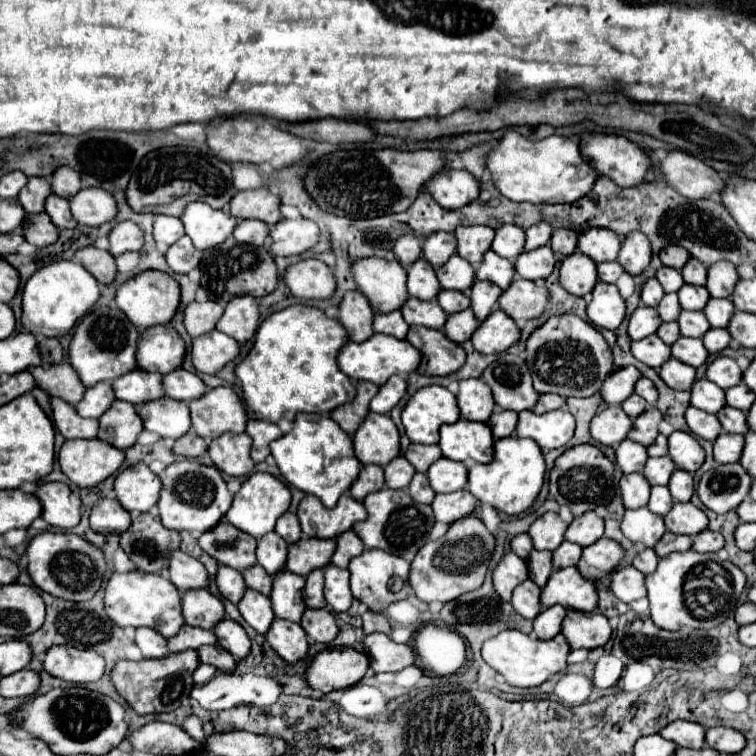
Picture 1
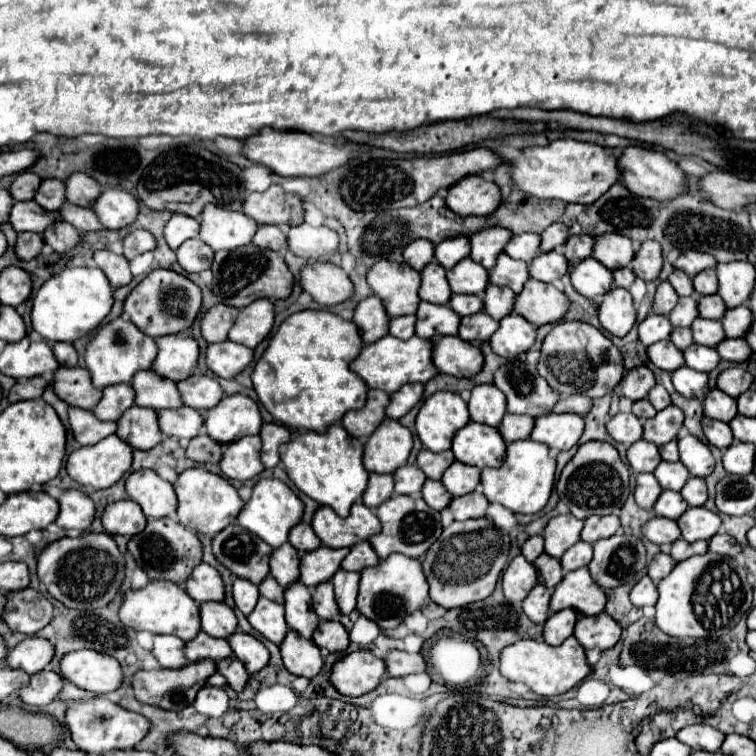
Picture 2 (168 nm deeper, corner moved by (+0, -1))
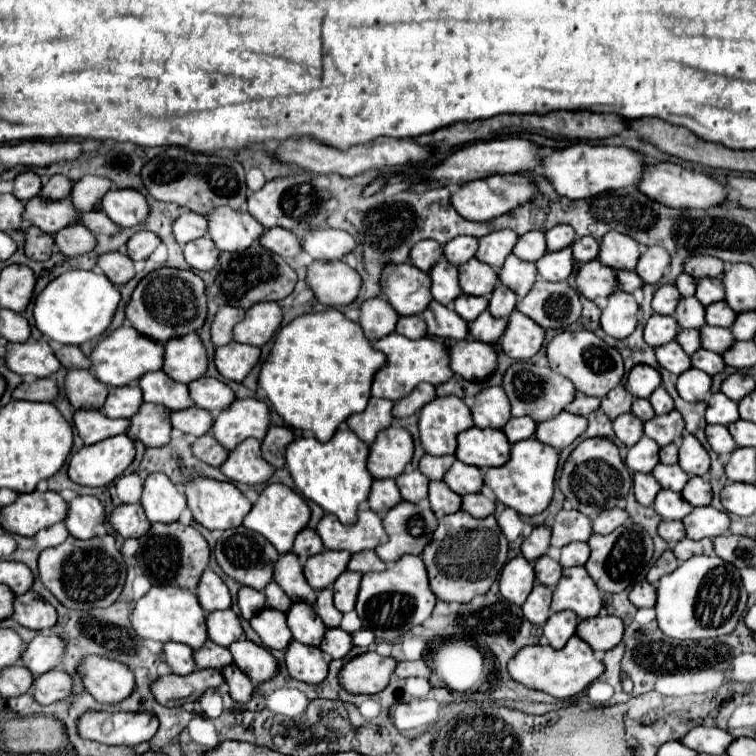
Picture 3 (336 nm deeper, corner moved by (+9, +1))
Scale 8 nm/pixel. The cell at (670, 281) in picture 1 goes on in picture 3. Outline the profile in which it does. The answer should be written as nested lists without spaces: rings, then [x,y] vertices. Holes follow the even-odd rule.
[[[683,273],[679,279],[677,279],[677,289],[681,291],[681,295],[683,297],[691,297],[691,295],[695,295],[695,289],[697,289],[697,279],[695,277],[691,277],[691,275],[687,275],[687,273]]]

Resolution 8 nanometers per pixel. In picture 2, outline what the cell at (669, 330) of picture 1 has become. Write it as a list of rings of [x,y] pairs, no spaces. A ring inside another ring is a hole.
[[[672,329],[670,333],[670,341],[678,347],[678,349],[686,349],[690,343],[692,343],[692,335],[690,335],[690,329]]]

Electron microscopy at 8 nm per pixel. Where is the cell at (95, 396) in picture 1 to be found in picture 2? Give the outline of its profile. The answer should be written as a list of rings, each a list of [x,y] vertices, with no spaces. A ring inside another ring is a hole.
[[[110,385],[102,389],[102,399],[92,409],[100,421],[116,421],[122,411],[134,405],[134,391],[130,385]]]

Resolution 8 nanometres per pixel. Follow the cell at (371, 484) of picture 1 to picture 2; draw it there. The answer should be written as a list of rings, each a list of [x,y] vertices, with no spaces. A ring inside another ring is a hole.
[[[370,473],[368,487],[362,495],[362,501],[366,507],[376,509],[380,503],[384,503],[394,491],[394,479],[392,475],[382,475],[382,473]]]

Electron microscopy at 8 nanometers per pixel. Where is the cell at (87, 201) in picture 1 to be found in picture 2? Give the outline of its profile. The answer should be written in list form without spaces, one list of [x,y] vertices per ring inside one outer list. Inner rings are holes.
[[[106,189],[90,205],[106,229],[122,229],[138,215],[138,201],[122,189]]]

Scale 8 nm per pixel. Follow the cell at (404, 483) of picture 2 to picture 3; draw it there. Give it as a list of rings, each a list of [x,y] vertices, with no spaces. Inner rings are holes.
[[[409,471],[409,473],[403,473],[403,477],[395,479],[395,483],[399,485],[401,489],[401,495],[405,501],[411,501],[411,503],[419,503],[421,499],[427,497],[427,491],[429,491],[429,479],[419,471]]]

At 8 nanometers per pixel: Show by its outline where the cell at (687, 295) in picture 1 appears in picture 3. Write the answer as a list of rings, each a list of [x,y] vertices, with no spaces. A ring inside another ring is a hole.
[[[719,301],[715,305],[707,307],[707,323],[715,327],[731,327],[737,319],[737,313],[725,305],[725,301]]]

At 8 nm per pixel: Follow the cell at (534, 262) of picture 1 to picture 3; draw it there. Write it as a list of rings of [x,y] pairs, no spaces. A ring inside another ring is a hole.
[[[571,249],[547,253],[545,257],[541,257],[541,261],[537,261],[537,269],[545,281],[567,281],[575,269],[575,259]]]

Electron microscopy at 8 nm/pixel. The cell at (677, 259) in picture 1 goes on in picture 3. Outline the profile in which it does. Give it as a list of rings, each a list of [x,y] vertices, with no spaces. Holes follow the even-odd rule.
[[[691,257],[685,263],[685,271],[693,277],[721,277],[725,269],[725,263],[717,257]]]

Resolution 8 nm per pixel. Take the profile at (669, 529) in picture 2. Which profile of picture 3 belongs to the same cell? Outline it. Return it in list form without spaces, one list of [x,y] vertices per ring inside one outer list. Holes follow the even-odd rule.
[[[661,521],[659,525],[659,535],[665,541],[681,541],[685,537],[685,527],[681,521]]]

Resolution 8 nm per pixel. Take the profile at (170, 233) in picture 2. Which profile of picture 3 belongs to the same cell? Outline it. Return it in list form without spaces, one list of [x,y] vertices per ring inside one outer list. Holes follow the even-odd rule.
[[[183,209],[179,219],[173,223],[173,231],[175,231],[175,237],[177,237],[179,245],[183,247],[185,243],[207,235],[207,219],[199,213]]]

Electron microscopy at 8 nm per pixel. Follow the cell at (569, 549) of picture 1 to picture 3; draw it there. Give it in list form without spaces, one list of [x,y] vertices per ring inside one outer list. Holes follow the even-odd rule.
[[[569,543],[561,549],[561,559],[559,563],[563,567],[575,567],[575,565],[585,565],[589,559],[589,545],[587,543]]]

